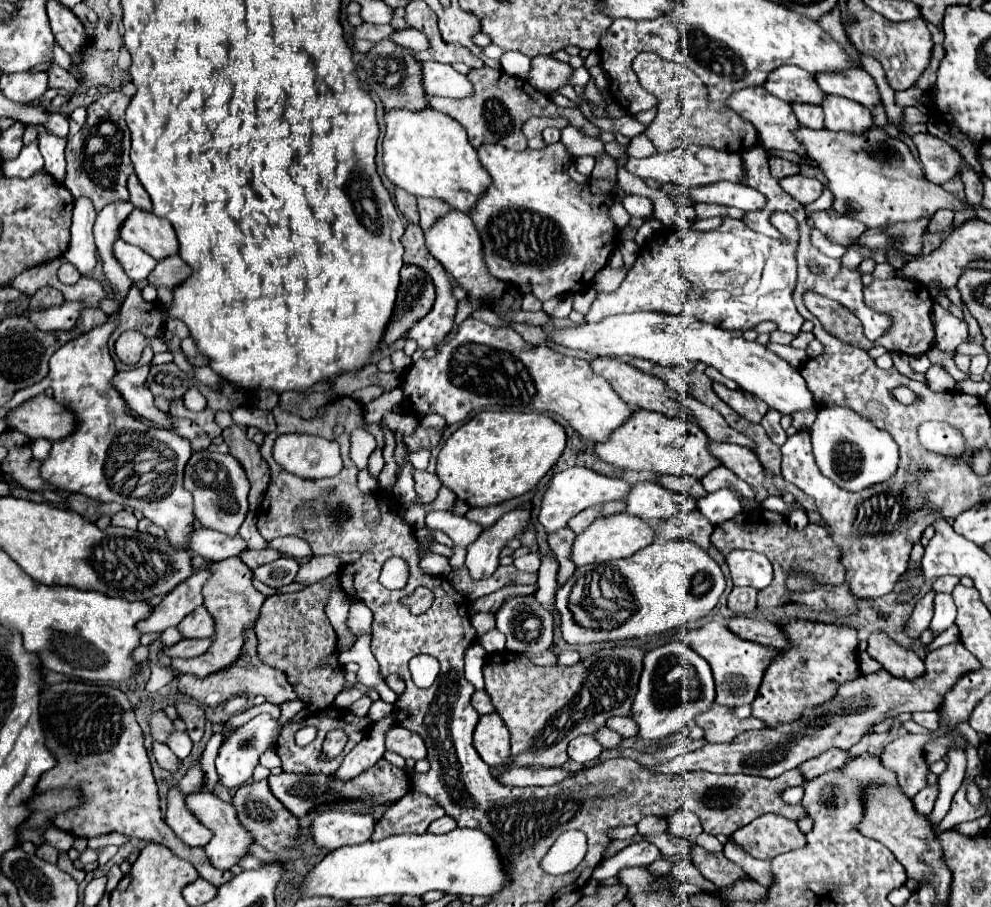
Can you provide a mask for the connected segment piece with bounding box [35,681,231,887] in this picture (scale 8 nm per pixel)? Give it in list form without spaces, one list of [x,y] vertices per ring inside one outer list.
[[[63,681],[57,685],[47,685],[39,697],[45,747],[55,757],[57,765],[41,775],[35,793],[39,795],[49,789],[71,787],[81,791],[83,799],[79,807],[55,815],[55,827],[85,839],[117,831],[129,837],[163,843],[177,857],[193,863],[199,875],[215,887],[231,879],[229,871],[219,871],[209,863],[201,847],[187,847],[163,823],[157,785],[151,773],[147,749],[143,745],[143,731],[123,691],[99,683]]]

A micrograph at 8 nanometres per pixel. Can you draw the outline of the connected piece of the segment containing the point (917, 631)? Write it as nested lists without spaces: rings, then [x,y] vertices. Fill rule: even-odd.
[[[931,589],[929,593],[925,593],[925,595],[917,601],[915,611],[913,611],[913,615],[911,615],[909,623],[907,623],[909,635],[911,635],[913,639],[917,639],[917,637],[921,635],[921,631],[929,627],[931,617],[933,617],[933,599],[935,599],[935,591]]]

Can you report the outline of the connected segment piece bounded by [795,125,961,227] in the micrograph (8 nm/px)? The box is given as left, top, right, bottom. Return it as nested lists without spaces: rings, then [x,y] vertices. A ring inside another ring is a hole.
[[[873,125],[867,133],[855,135],[845,131],[829,131],[829,129],[809,129],[801,127],[795,131],[797,141],[805,147],[807,157],[817,163],[817,169],[827,179],[827,189],[833,193],[833,209],[841,215],[851,215],[867,227],[889,227],[897,221],[917,221],[923,217],[931,217],[939,209],[957,211],[961,207],[959,201],[951,197],[941,185],[931,183],[919,165],[919,161],[911,155],[909,147],[899,137],[889,137],[889,133],[877,125]]]

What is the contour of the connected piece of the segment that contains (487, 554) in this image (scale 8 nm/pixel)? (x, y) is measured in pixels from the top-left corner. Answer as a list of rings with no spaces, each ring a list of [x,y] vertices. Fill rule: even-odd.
[[[513,509],[505,513],[491,529],[483,531],[475,543],[467,549],[467,569],[471,579],[487,579],[493,575],[493,571],[499,567],[499,551],[501,547],[513,539],[517,533],[521,533],[521,525],[525,525],[525,517],[531,517],[531,513],[525,513],[525,509]]]

